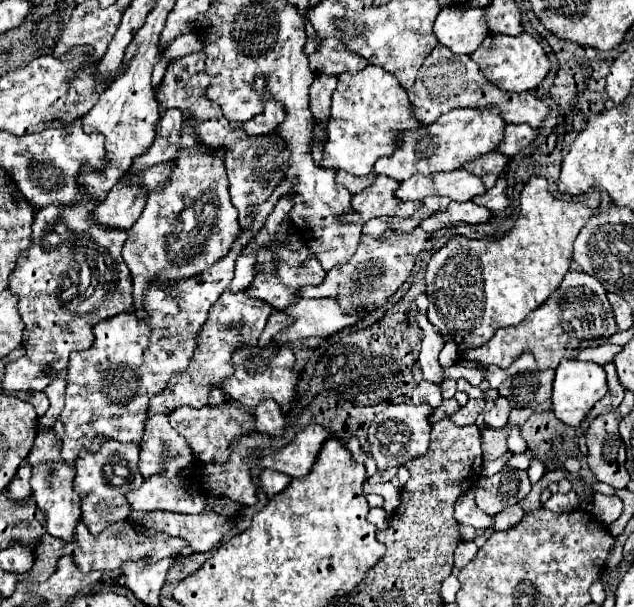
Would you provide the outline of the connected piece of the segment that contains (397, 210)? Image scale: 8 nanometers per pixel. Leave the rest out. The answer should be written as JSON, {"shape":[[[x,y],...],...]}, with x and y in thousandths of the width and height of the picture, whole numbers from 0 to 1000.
{"shape":[[[596,288],[584,308],[555,321],[555,341],[562,344],[562,351],[555,351],[555,357],[543,357],[539,367],[574,371],[577,364],[584,364],[590,357],[603,357],[603,354],[609,354],[609,357],[653,354],[666,341],[666,331],[631,331],[621,321],[625,311],[628,311],[625,295]]]}

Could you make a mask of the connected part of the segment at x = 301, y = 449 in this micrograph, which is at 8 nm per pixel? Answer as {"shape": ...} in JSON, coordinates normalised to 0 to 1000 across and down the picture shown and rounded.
{"shape":[[[486,700],[445,743],[429,746],[429,750],[410,756],[407,763],[416,773],[423,769],[432,776],[451,779],[464,789],[483,786],[486,776],[492,773],[492,766],[498,763],[498,753],[502,753],[511,727],[517,727],[521,720],[527,720],[527,713],[521,707],[511,707],[508,700]]]}

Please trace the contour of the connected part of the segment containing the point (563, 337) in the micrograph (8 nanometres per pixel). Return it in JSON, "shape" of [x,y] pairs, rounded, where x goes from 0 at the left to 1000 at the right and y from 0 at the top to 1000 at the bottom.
{"shape":[[[899,446],[883,476],[871,483],[871,493],[864,493],[852,509],[839,512],[820,535],[785,542],[782,552],[760,572],[735,578],[735,591],[754,595],[757,601],[785,601],[792,608],[801,608],[804,598],[826,578],[836,578],[849,598],[849,608],[877,608],[886,591],[902,591],[918,572],[943,568],[950,555],[962,555],[975,545],[965,506],[956,493],[956,476],[940,463],[934,453]]]}

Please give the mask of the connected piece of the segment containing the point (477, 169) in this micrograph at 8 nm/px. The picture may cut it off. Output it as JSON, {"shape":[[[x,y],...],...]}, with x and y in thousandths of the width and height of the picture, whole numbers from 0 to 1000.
{"shape":[[[782,249],[763,259],[763,265],[751,265],[751,272],[732,272],[732,278],[738,278],[741,285],[751,285],[763,298],[767,311],[773,311],[782,301],[782,295],[792,288],[798,272],[801,272],[801,259]]]}

